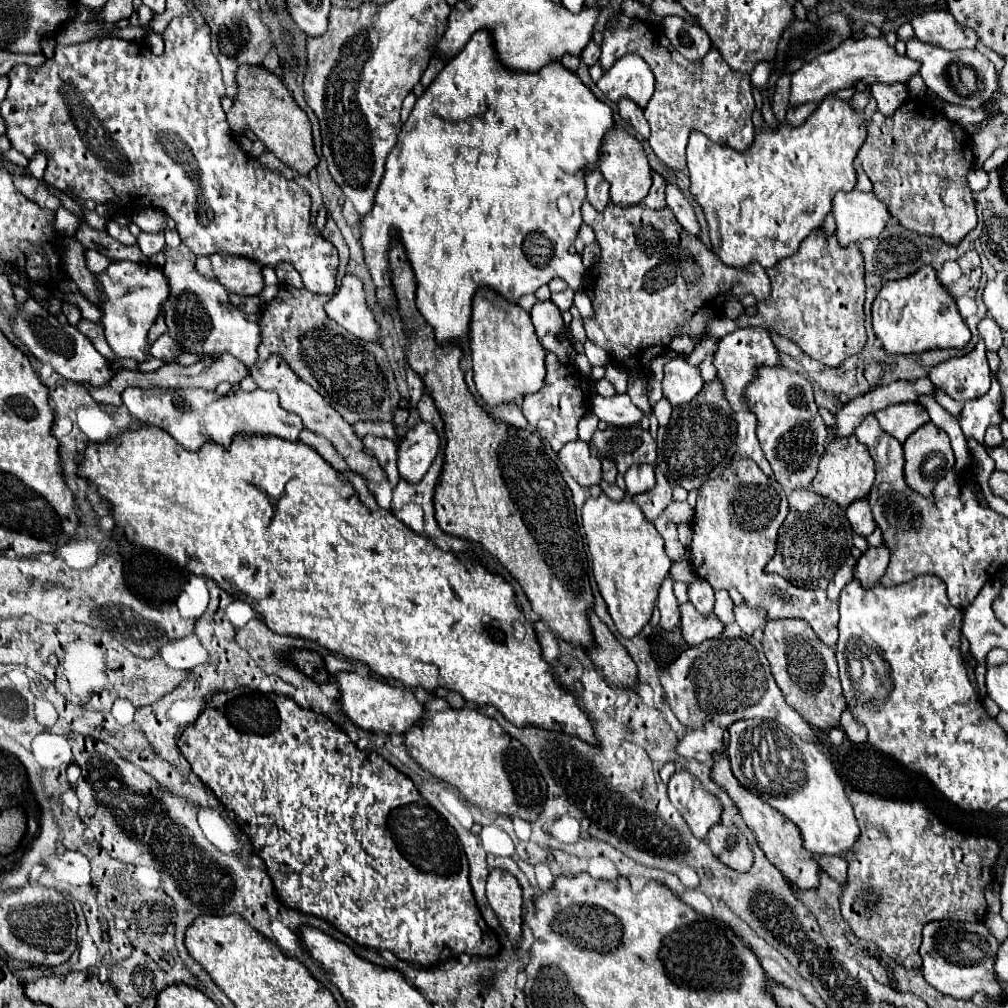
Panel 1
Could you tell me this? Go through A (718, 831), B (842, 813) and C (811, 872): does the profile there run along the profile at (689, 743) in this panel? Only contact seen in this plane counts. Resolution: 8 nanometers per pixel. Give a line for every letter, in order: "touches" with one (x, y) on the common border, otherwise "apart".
A: apart
B: touches (729, 740)
C: touches (716, 754)

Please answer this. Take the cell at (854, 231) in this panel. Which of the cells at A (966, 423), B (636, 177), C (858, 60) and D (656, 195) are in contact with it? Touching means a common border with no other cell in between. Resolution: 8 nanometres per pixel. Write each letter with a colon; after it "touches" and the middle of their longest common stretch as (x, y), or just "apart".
A: apart
B: apart
C: apart
D: apart

